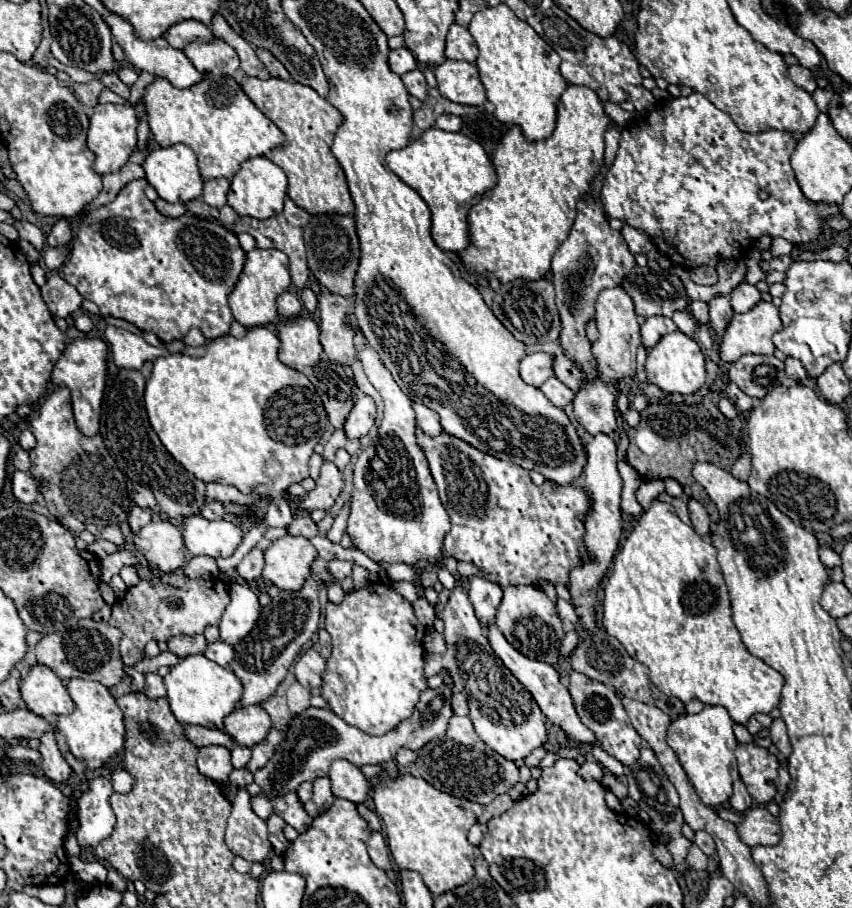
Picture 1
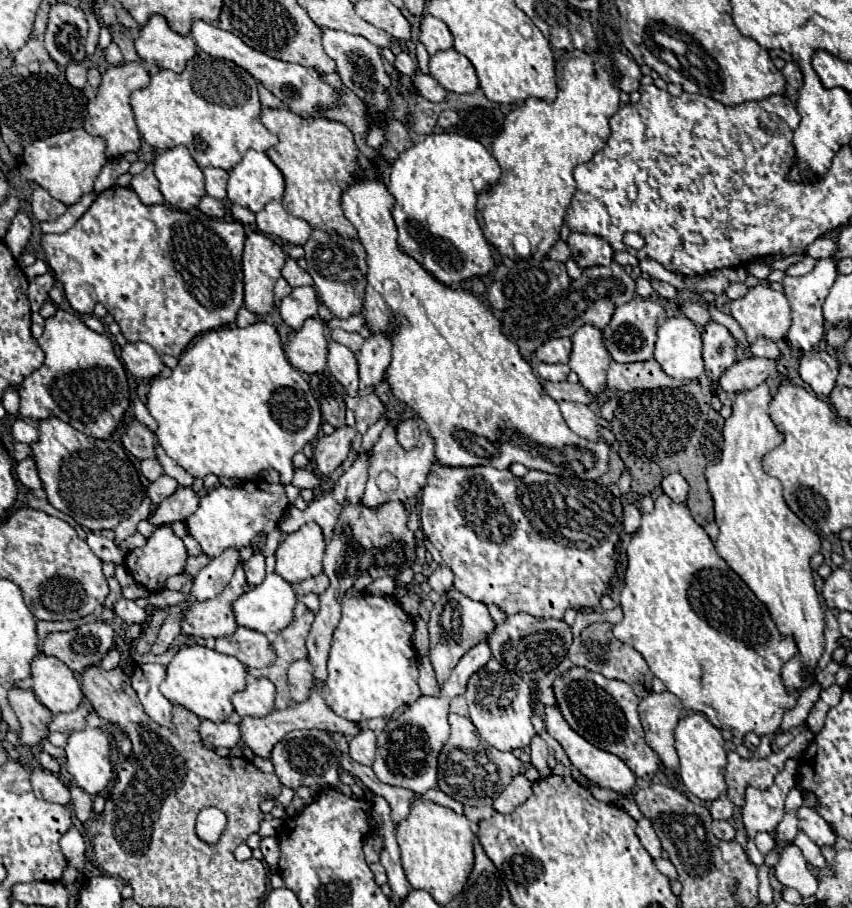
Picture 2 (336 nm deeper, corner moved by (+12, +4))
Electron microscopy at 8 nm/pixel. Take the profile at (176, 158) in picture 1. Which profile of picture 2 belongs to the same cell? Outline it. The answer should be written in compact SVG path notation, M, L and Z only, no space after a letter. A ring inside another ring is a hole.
M184 146L160 152L154 158L154 174L160 182L162 196L178 210L194 208L206 194L204 174Z

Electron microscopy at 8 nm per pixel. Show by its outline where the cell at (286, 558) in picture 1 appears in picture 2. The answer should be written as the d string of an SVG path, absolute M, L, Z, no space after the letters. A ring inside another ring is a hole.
M304 524L298 532L288 534L276 550L276 574L290 584L322 572L322 556L326 550L318 524Z

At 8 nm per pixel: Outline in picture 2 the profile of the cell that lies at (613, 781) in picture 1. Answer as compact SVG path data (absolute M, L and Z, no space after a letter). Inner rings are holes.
M642 816L642 818L638 820L636 834L638 834L638 838L640 838L642 846L648 850L648 854L650 854L652 858L660 858L662 846L660 846L658 834L656 834L656 830L654 830L654 826L652 826L652 820L650 820L650 818Z

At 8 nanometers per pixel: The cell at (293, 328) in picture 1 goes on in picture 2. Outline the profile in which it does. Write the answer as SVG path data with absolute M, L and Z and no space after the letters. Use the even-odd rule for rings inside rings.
M308 318L300 330L290 334L284 344L288 362L306 374L324 372L328 354L328 332L324 332L324 322L320 318Z

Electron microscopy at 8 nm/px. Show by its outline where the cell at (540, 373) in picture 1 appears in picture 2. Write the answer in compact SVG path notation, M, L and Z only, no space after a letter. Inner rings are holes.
M556 338L556 340L544 342L534 352L534 358L540 360L540 362L546 362L546 364L558 364L558 362L566 364L568 356L570 356L570 350L572 350L570 338Z

